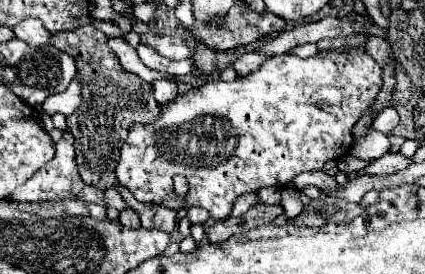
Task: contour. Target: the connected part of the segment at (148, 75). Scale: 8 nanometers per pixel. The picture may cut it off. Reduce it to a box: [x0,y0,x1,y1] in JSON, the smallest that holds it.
[108,39,166,83]

